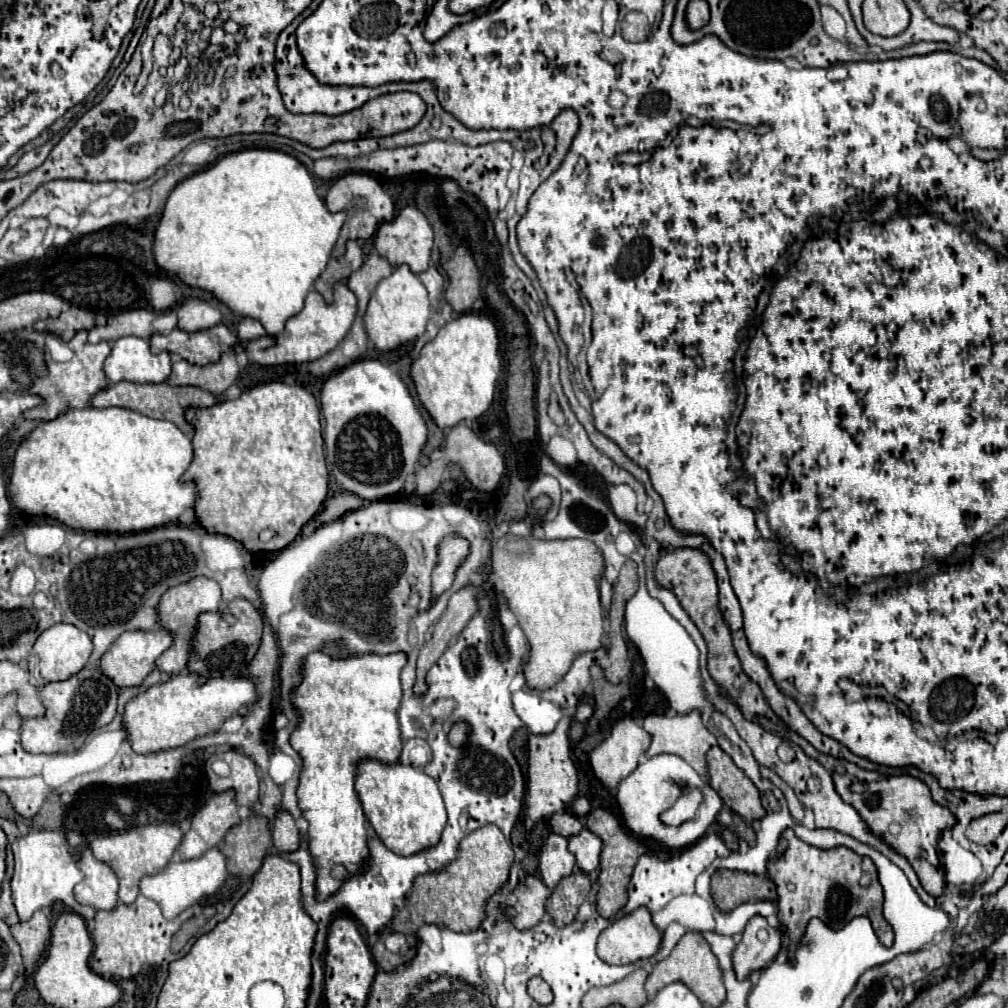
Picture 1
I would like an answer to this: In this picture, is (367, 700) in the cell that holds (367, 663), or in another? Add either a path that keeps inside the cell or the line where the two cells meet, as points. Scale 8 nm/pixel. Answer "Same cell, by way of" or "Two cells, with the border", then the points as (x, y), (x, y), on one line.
Same cell, by way of (364, 685)

